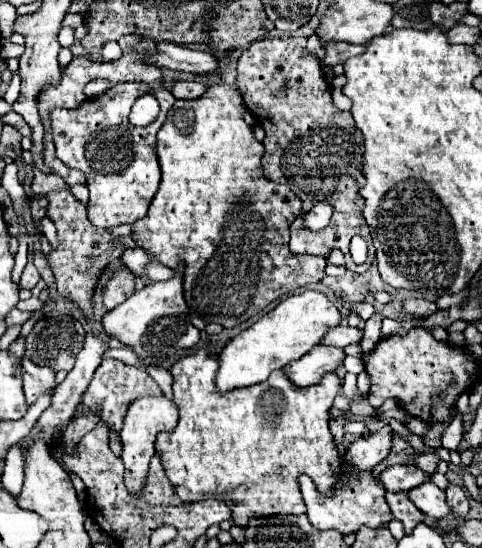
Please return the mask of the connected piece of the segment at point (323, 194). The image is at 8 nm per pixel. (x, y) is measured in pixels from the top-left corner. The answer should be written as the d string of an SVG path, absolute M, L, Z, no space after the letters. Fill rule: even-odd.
M281 37L281 39L263 39L249 45L247 51L239 57L237 63L237 89L243 95L245 107L257 117L257 121L263 123L265 129L265 155L261 159L265 177L277 183L285 183L291 187L291 191L303 201L303 211L307 213L317 201L329 201L333 205L333 217L331 223L321 231L309 231L303 221L295 221L291 225L291 253L293 255L319 255L327 257L333 249L341 249L347 261L347 269L355 273L363 273L371 267L375 259L375 247L371 243L369 227L363 219L363 205L365 199L359 195L359 189L365 185L363 177L363 135L357 133L357 127L353 123L351 113L339 111L331 101L329 81L321 75L321 67L317 57L307 55L305 51L305 37ZM353 235L359 235L369 245L369 259L365 265L355 265L349 255L349 241Z

